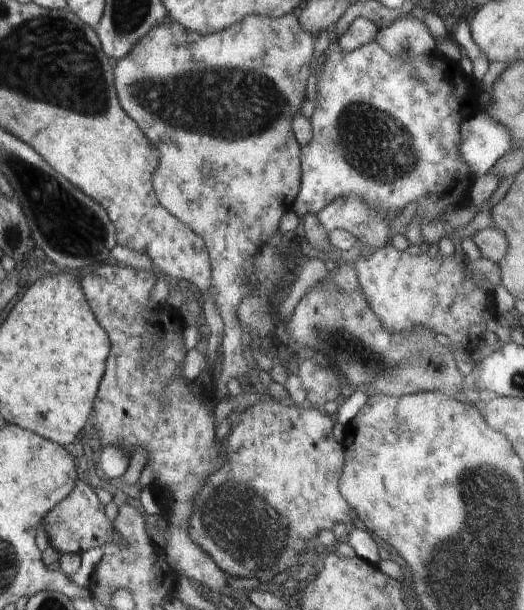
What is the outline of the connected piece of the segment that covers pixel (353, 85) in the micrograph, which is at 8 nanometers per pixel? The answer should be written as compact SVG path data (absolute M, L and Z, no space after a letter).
M377 40L363 45L363 47L354 49L353 51L341 51L341 47L337 43L329 45L327 51L325 51L325 60L319 67L319 77L317 77L317 99L315 101L315 109L309 120L312 125L312 138L307 145L300 146L300 159L302 178L297 194L297 199L293 203L292 211L297 216L307 215L307 213L316 214L319 213L326 205L337 201L337 199L343 199L343 197L349 197L349 195L359 195L363 197L365 202L371 209L376 211L383 211L383 213L395 213L395 211L402 211L415 203L417 210L421 209L421 237L422 241L428 244L436 244L439 239L444 236L452 238L456 229L453 229L445 219L443 219L443 213L447 209L461 208L468 202L468 196L472 183L475 180L475 175L471 173L471 169L463 163L463 159L459 157L459 145L461 145L461 135L459 135L459 127L461 123L467 120L469 117L475 115L481 108L478 105L478 89L483 90L482 85L479 85L475 81L472 75L462 72L462 70L455 65L457 63L445 55L435 53L433 55L423 55L423 57L417 57L417 59L411 59L411 61L399 61L395 59L391 53L385 51L381 47Z

